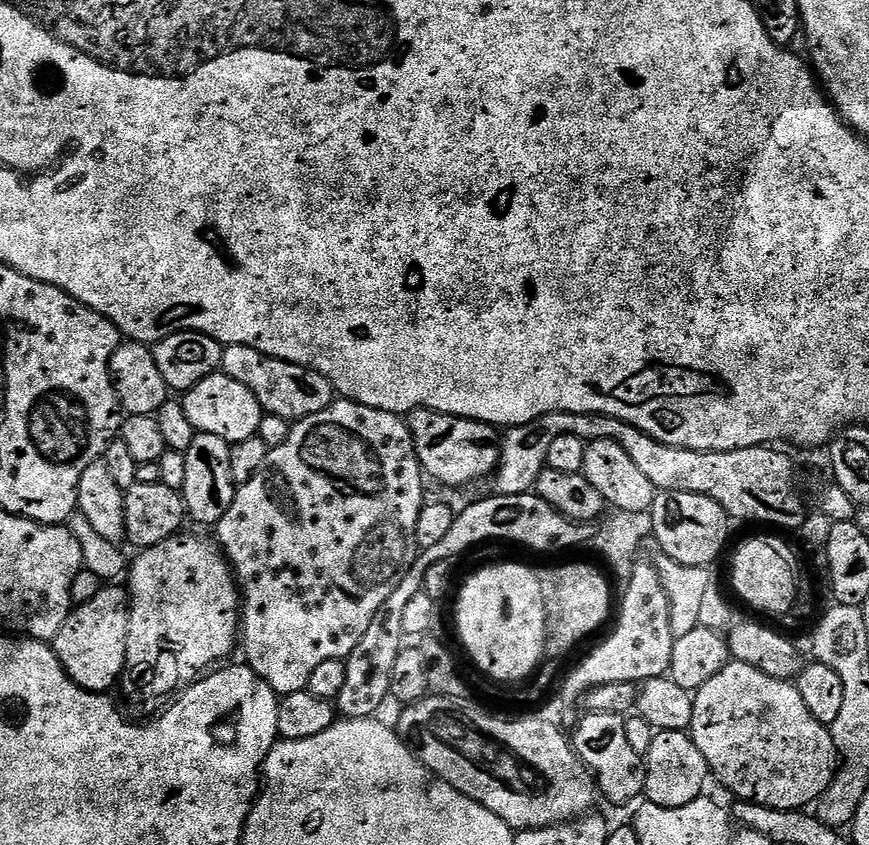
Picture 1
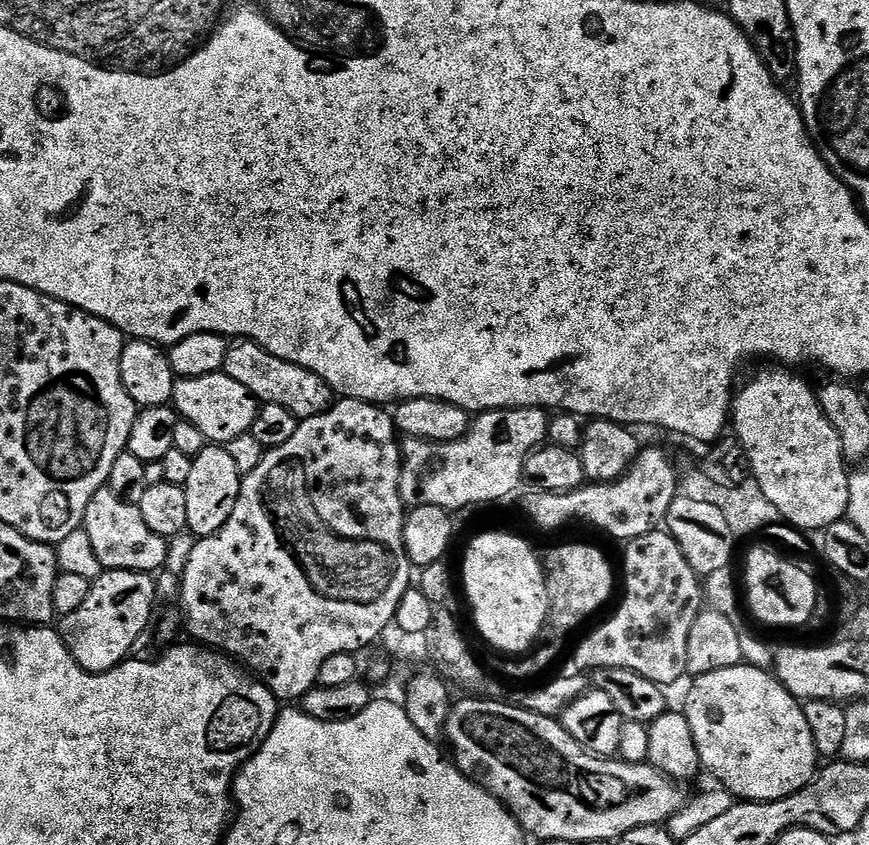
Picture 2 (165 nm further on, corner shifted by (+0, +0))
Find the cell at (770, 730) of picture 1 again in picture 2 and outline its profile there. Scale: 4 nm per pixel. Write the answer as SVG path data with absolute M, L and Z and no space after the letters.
M742 662L726 670L714 670L714 674L702 674L691 683L692 689L682 711L690 722L690 734L694 734L694 746L698 746L701 765L720 779L719 787L729 796L754 804L774 802L798 794L798 790L816 777L818 753L801 701L790 695L771 671Z

